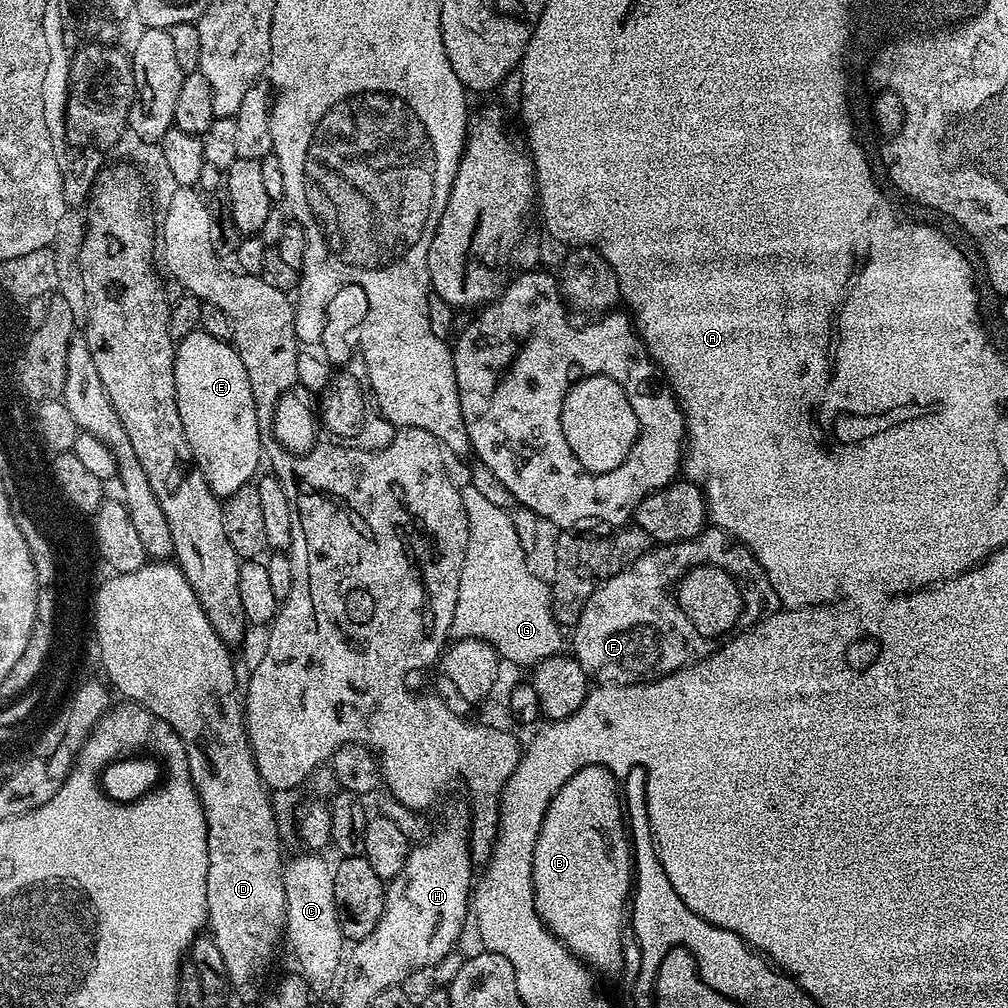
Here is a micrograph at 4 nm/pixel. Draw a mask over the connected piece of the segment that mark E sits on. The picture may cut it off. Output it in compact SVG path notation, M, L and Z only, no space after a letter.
M199 330L183 336L175 345L175 349L174 390L178 398L178 414L182 418L182 430L186 430L186 442L212 493L218 498L233 496L235 492L242 490L242 486L253 483L254 477L261 471L260 460L262 464L262 452L260 456L262 425L256 413L256 403L250 378L246 374L246 366L229 341L219 340Z

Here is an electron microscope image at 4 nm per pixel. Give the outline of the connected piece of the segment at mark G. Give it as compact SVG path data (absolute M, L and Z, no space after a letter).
M471 486L465 487L460 497L468 523L468 549L462 566L462 578L458 582L458 606L454 606L451 635L456 640L478 639L489 642L509 665L535 666L546 658L563 653L566 636L560 633L556 625L558 616L554 611L553 589L549 581L539 580L530 572L511 511L494 506L494 502L482 495L482 490Z

